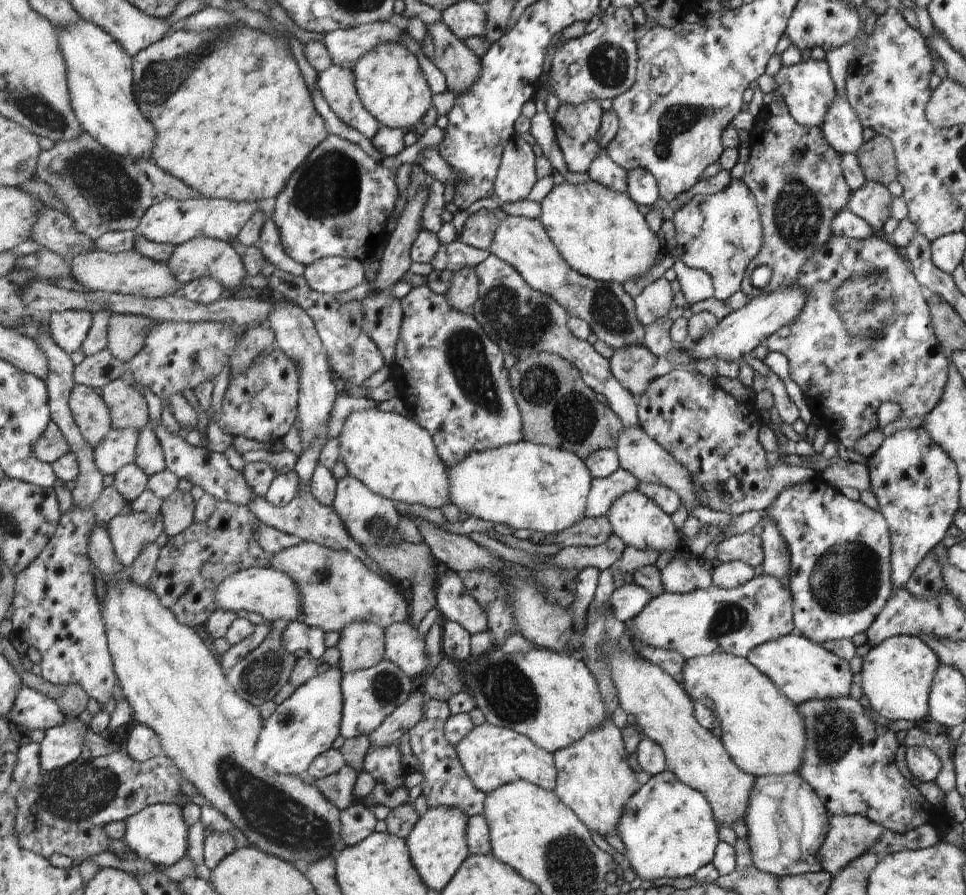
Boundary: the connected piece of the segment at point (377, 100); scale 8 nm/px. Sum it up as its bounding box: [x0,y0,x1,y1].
[352,42,432,130]

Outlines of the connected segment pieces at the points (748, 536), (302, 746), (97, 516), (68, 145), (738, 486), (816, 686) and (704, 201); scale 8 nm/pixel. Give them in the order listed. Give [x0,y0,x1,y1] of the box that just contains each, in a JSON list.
[[715,532,764,568],[257,667,344,776],[13,485,128,706],[37,132,199,241],[637,368,818,517],[747,634,858,706],[674,179,763,301]]

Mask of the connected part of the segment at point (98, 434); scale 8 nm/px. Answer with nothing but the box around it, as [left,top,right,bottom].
[71,384,113,448]

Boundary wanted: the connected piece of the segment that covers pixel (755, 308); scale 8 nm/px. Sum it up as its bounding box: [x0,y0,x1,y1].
[679,285,807,361]

